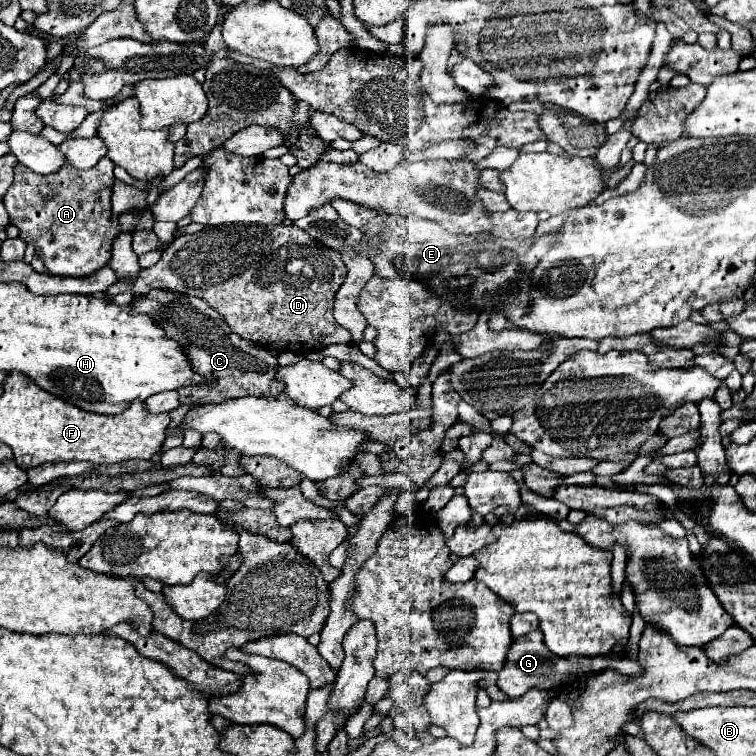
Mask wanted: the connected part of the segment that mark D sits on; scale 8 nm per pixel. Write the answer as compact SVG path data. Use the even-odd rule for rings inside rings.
M223 225L205 227L195 235L183 235L165 249L159 263L149 269L141 269L135 279L123 279L111 285L105 293L119 295L123 291L145 293L153 287L171 289L201 297L215 307L229 327L243 339L271 351L293 351L305 355L309 351L323 349L333 343L349 343L351 335L333 319L333 299L337 289L343 285L347 267L337 251L323 247L323 243L311 239L305 231L295 225Z

